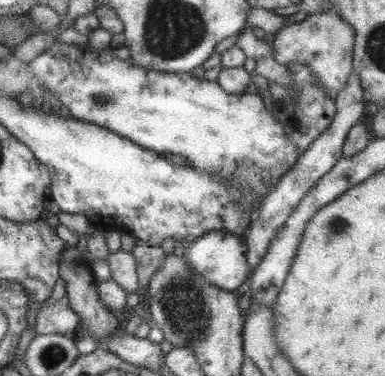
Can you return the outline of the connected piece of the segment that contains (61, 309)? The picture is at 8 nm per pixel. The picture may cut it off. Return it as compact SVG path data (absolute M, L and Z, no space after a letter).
M62 298L54 302L44 302L37 313L36 334L71 335L80 325L79 315Z

